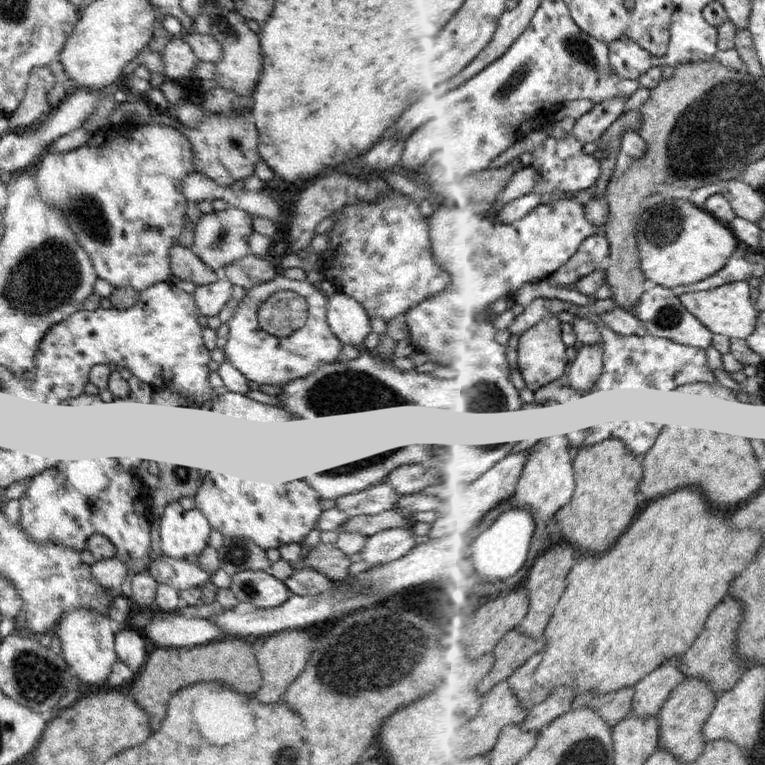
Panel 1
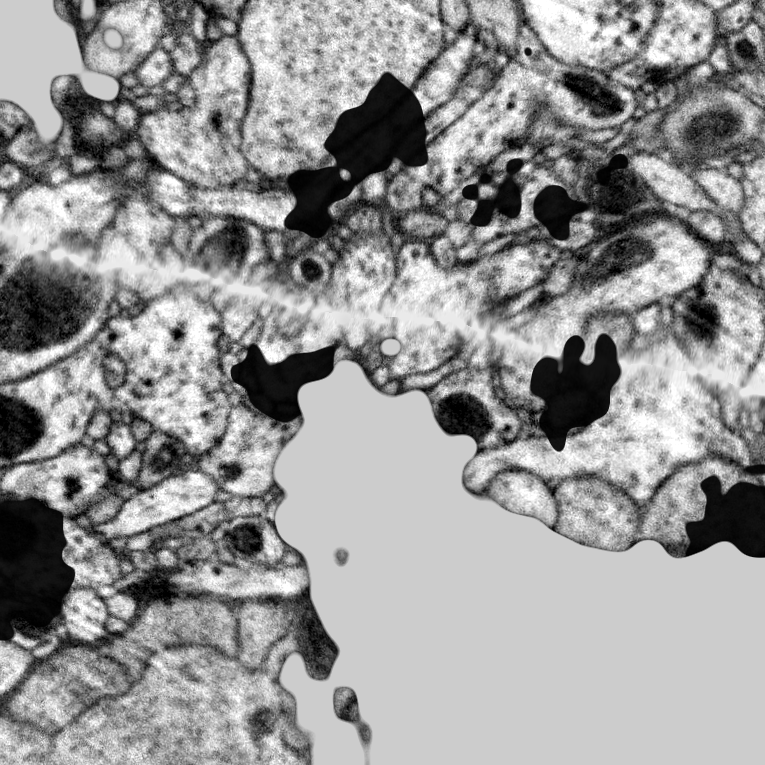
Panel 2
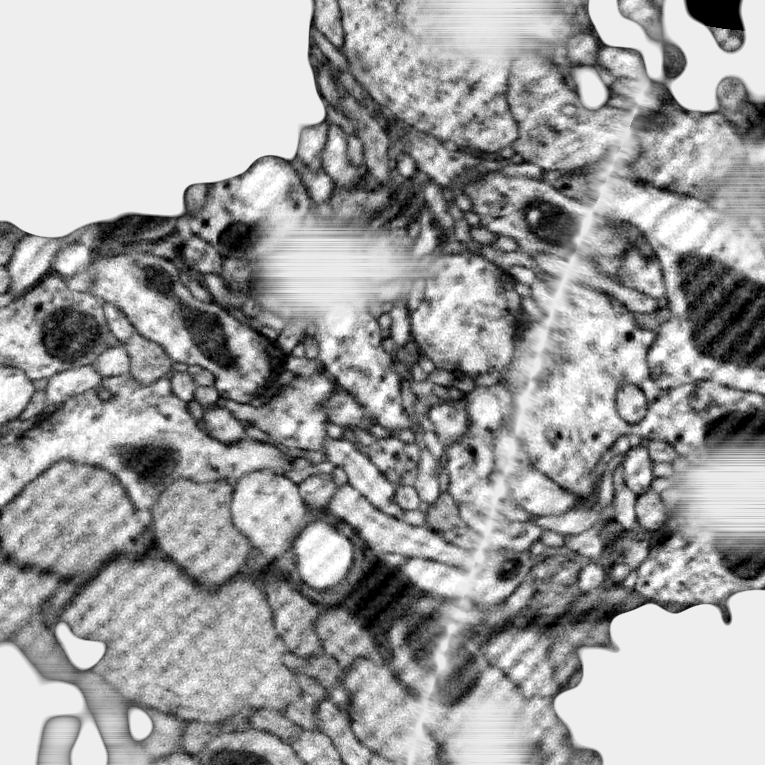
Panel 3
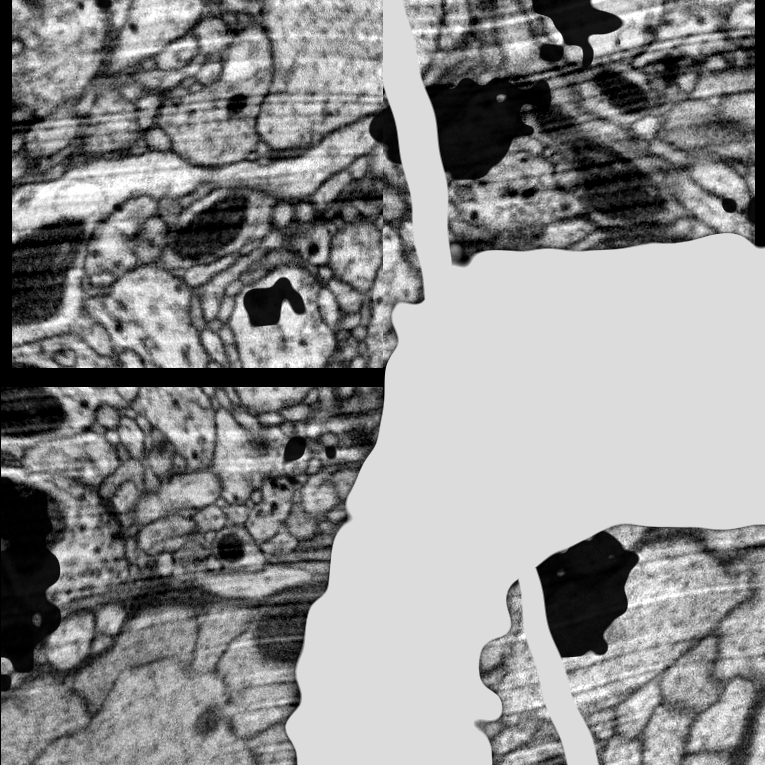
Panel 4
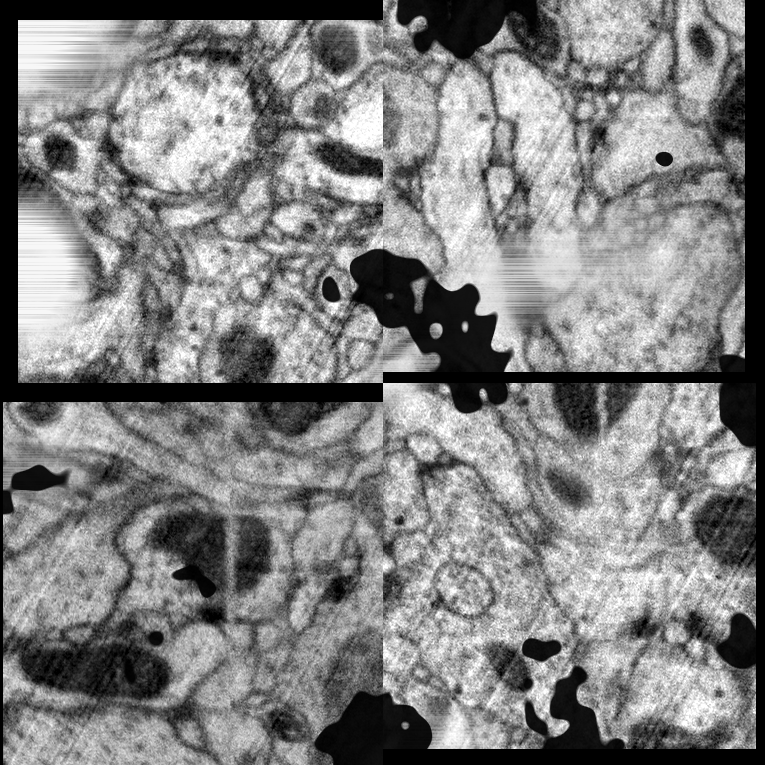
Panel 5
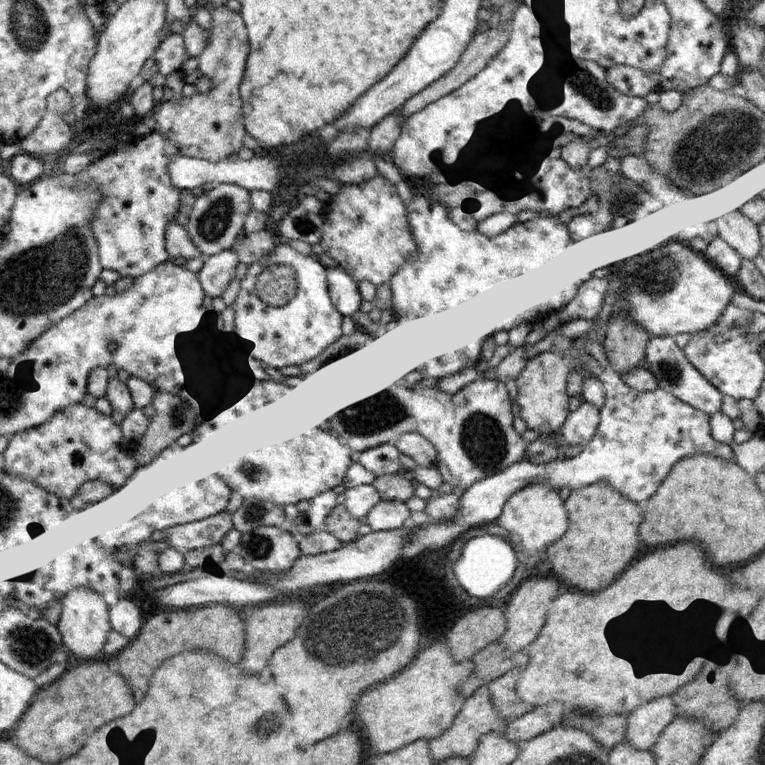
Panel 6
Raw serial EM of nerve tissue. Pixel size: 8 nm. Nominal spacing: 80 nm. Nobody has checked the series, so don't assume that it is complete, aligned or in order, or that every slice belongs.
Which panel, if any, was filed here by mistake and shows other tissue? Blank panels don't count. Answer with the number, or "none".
5

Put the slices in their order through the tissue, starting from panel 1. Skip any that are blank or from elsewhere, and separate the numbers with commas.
1, 6, 2, 4, 3

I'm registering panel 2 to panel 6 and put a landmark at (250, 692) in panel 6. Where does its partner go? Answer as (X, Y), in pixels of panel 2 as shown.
(255, 680)

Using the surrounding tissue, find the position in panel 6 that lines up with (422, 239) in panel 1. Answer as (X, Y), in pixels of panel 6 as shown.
(406, 214)

